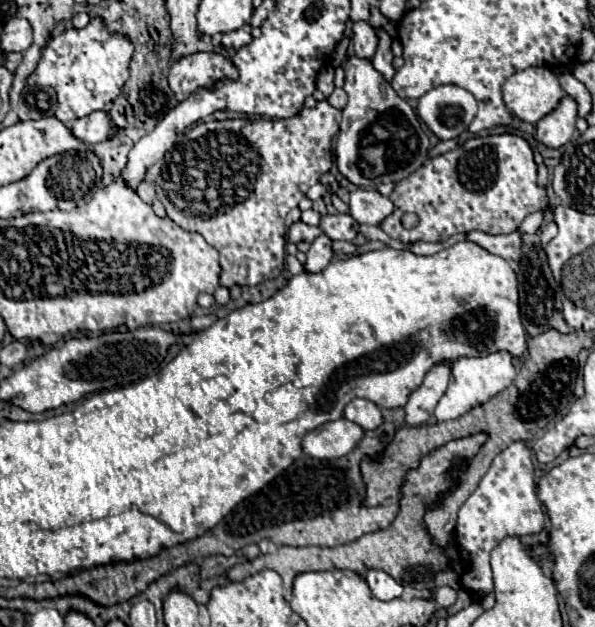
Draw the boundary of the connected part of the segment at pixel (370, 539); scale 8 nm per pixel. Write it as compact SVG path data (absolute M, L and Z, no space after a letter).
M485 433L479 435L471 435L471 437L463 437L463 439L455 439L445 443L443 447L437 447L435 451L431 451L429 455L425 455L419 463L419 467L409 469L403 477L403 487L401 487L401 499L399 499L399 513L395 517L395 521L391 523L391 527L375 531L375 533L367 533L361 539L341 545L341 547L279 547L275 553L269 555L259 555L253 561L245 561L239 563L235 567L231 567L227 571L227 579L229 581L243 581L249 575L255 575L263 569L271 569L275 573L281 575L283 585L285 585L285 599L291 599L291 589L293 589L293 579L299 573L307 573L307 571L327 571L327 569L351 569L357 575L365 577L365 573L369 569L381 569L387 571L397 583L401 585L409 585L415 589L437 589L441 585L449 585L453 589L459 589L459 577L457 573L453 573L449 569L449 559L457 557L457 549L451 543L449 549L439 549L437 545L431 543L429 533L423 529L421 521L423 521L423 511L427 503L433 503L443 491L447 491L451 487L451 479L449 479L449 467L459 463L461 457L473 457L479 447L485 443Z

